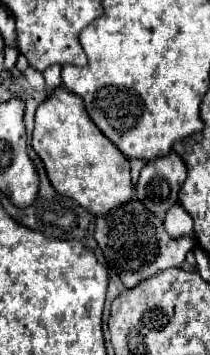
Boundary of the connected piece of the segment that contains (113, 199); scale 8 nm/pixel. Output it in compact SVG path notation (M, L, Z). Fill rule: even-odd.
M65 87L53 89L37 107L31 147L43 161L53 189L75 199L95 217L127 203L133 195L127 157L121 155L105 135L101 135L85 111L83 99Z

